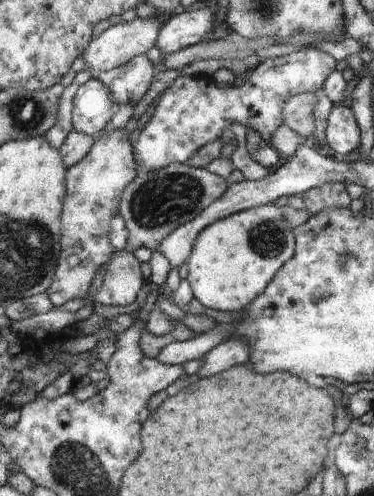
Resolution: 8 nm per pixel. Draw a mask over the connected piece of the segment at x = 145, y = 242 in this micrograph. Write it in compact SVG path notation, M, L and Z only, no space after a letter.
M175 163L167 168L140 174L123 193L122 208L119 209L129 233L127 245L133 245L135 249L145 247L155 252L159 243L166 240L175 229L201 215L227 191L229 186L226 179L211 173L207 168Z

